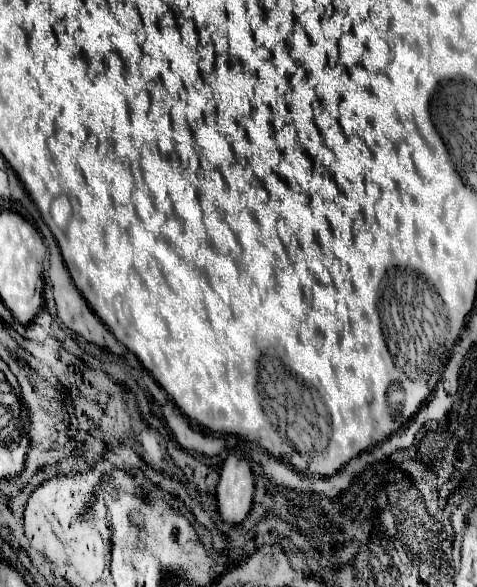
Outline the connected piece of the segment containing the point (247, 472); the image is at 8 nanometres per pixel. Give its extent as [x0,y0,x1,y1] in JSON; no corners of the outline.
[217,455,255,523]

